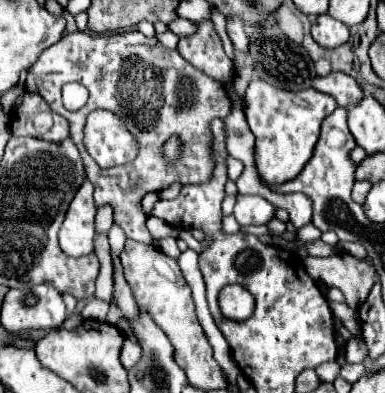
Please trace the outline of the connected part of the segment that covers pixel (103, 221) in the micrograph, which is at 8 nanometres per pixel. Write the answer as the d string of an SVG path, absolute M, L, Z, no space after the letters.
M100 208L96 212L96 232L108 234L110 228L112 228L112 208Z

